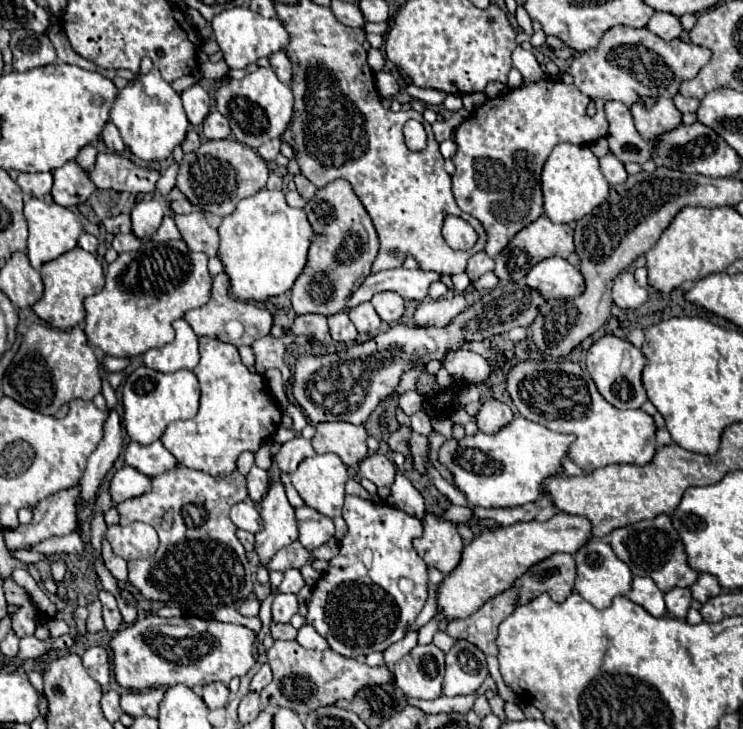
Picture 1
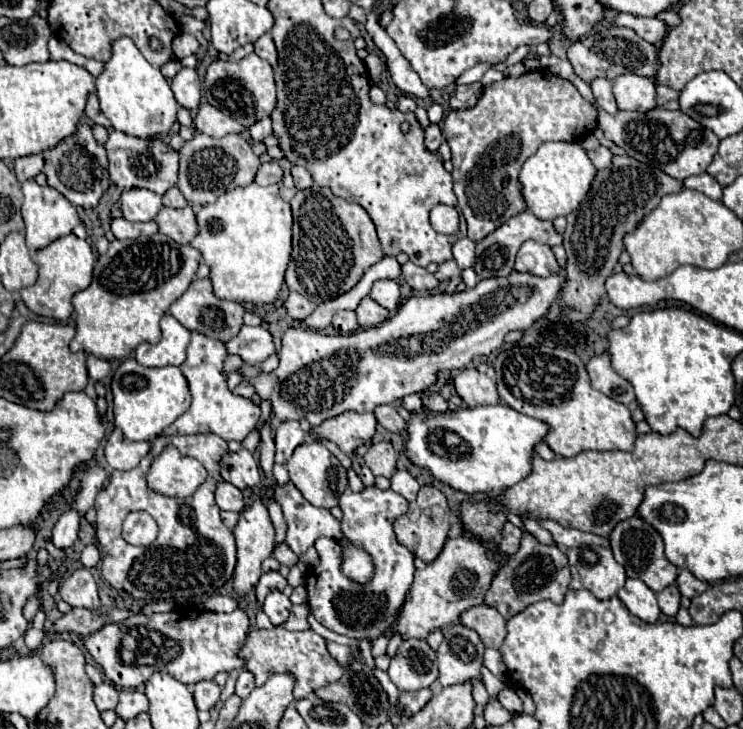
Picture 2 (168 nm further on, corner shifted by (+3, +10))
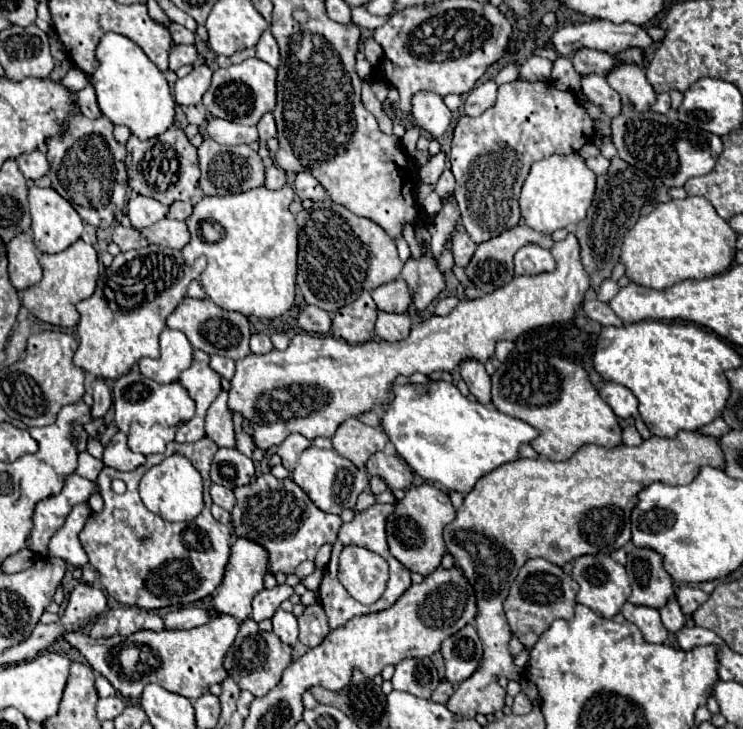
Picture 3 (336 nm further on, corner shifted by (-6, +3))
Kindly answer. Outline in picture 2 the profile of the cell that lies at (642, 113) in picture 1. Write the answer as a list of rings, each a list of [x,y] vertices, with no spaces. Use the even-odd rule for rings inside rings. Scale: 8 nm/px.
[[[634,73],[620,75],[612,81],[618,109],[624,111],[648,111],[656,107],[656,83]]]

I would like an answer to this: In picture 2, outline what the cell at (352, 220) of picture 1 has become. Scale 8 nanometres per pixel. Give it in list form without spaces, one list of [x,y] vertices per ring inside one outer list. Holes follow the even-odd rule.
[[[310,187],[310,189],[298,191],[294,199],[290,201],[290,205],[292,205],[292,215],[294,215],[294,227],[300,231],[300,241],[292,241],[292,261],[286,271],[286,285],[290,291],[296,291],[308,297],[316,305],[326,303],[346,293],[348,289],[352,289],[360,281],[364,271],[384,257],[380,249],[380,241],[376,237],[374,223],[358,203],[344,201],[336,197],[330,189]]]

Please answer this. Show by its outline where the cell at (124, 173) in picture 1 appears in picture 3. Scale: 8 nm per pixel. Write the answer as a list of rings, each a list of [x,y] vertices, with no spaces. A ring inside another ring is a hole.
[[[173,126],[165,130],[157,138],[139,140],[137,136],[131,136],[127,142],[127,174],[129,174],[129,186],[133,192],[155,198],[163,202],[165,206],[171,206],[175,200],[189,202],[199,194],[199,160],[197,160],[197,148],[189,142],[183,128]]]

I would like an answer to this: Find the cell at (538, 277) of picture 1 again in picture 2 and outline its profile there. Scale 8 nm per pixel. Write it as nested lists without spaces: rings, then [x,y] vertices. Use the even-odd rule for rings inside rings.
[[[526,241],[516,255],[514,269],[520,273],[532,273],[538,277],[550,277],[552,273],[556,273],[556,269],[560,269],[560,265],[554,257],[552,247],[536,241]]]

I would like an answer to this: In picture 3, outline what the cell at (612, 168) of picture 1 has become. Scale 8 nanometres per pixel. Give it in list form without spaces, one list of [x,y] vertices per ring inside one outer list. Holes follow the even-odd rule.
[[[595,156],[595,158],[587,158],[585,160],[587,162],[587,166],[589,166],[589,170],[591,172],[595,172],[595,174],[605,174],[607,172],[607,168],[609,168],[609,160],[605,158],[605,156]]]

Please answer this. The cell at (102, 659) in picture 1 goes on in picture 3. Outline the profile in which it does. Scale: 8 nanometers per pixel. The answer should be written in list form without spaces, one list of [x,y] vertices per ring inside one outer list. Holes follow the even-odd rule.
[[[97,676],[95,688],[97,688],[97,694],[99,694],[101,698],[105,698],[105,696],[115,696],[115,694],[117,694],[115,688],[109,684],[109,680],[105,680],[103,676]]]

